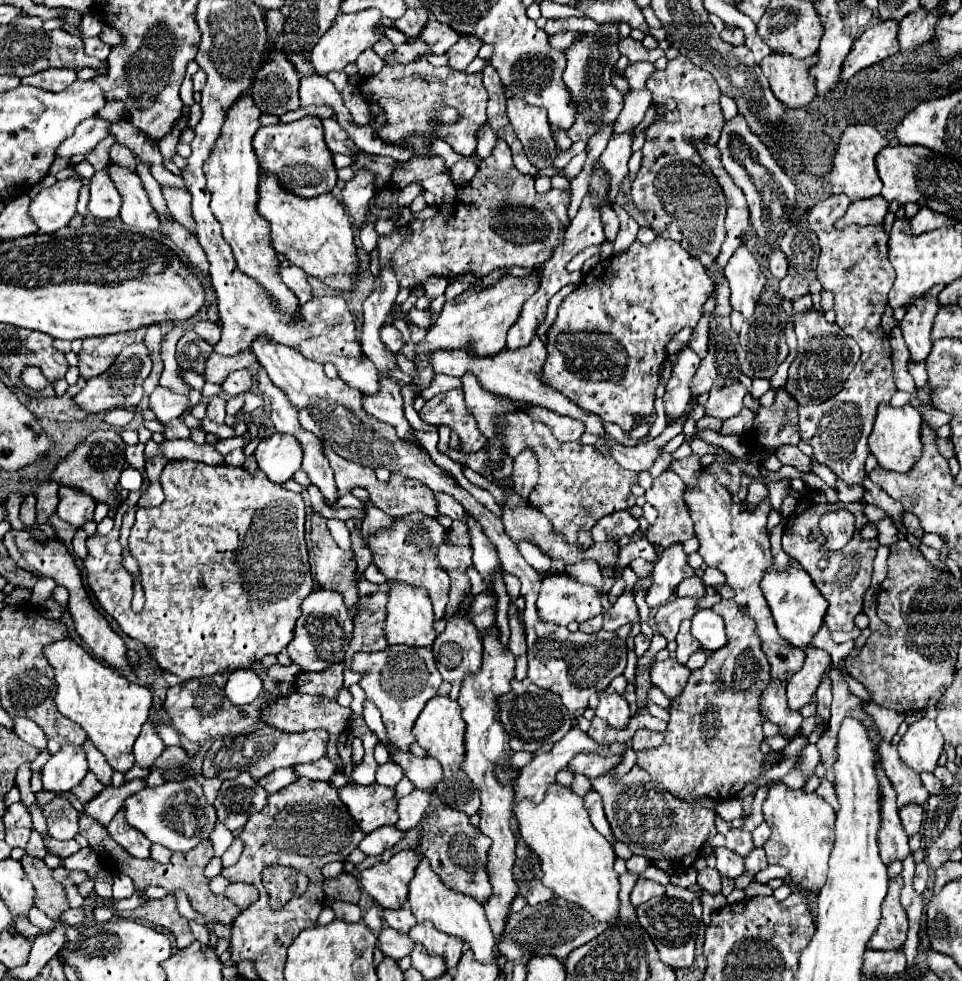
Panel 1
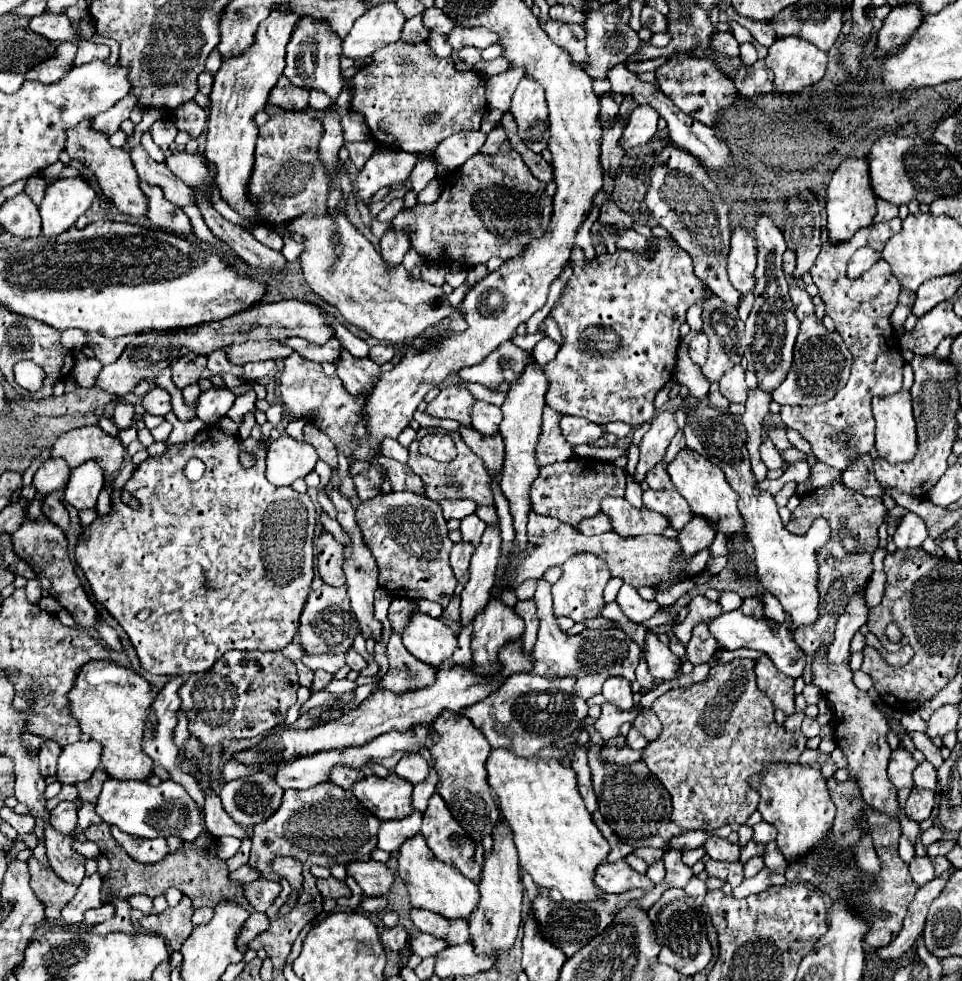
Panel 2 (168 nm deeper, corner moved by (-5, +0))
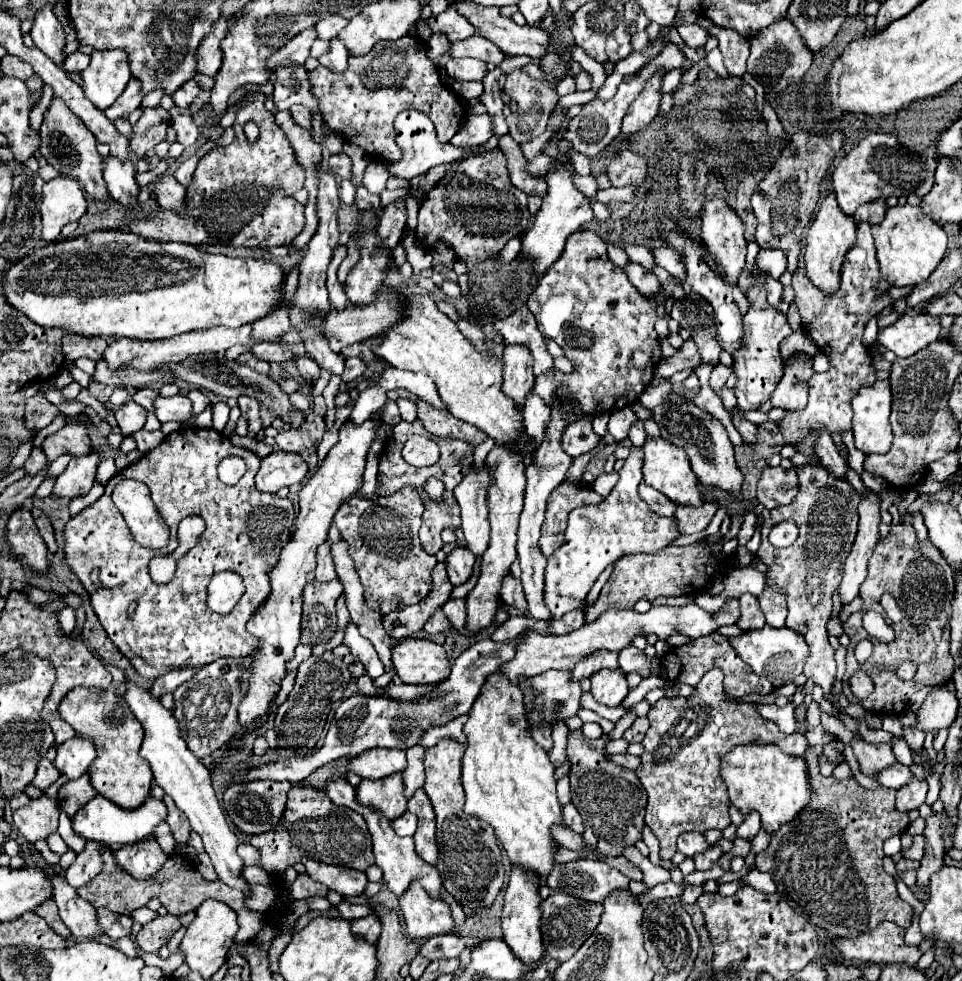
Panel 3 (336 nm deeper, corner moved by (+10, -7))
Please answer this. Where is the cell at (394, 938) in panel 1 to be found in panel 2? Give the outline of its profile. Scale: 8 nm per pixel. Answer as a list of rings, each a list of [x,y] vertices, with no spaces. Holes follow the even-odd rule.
[[[416,933],[414,937],[408,939],[408,945],[412,945],[412,953],[418,955],[418,957],[430,957],[430,955],[436,955],[438,951],[446,949],[446,941],[438,939],[438,937],[432,937],[428,933]]]

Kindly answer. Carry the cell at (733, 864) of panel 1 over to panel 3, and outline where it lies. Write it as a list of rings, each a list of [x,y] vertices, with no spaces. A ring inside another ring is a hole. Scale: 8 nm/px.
[[[683,832],[677,840],[677,850],[685,856],[695,856],[699,852],[705,852],[707,848],[709,844],[701,832]]]

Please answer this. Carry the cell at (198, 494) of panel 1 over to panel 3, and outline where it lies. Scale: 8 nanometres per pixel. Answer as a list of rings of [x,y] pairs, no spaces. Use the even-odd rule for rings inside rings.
[[[181,428],[177,432],[171,432],[157,448],[147,452],[139,462],[117,472],[107,482],[105,494],[67,522],[65,560],[71,566],[71,570],[77,574],[77,578],[83,582],[85,590],[91,594],[93,610],[99,616],[99,622],[105,628],[107,636],[131,660],[133,668],[141,676],[157,678],[167,668],[187,668],[187,666],[201,668],[205,664],[211,664],[217,658],[249,656],[257,648],[257,638],[249,636],[249,632],[245,630],[245,624],[251,618],[253,610],[259,608],[261,602],[267,600],[269,590],[271,590],[267,572],[277,564],[279,552],[281,552],[283,544],[289,540],[291,530],[293,530],[293,504],[291,504],[291,500],[281,500],[281,504],[277,506],[277,504],[273,504],[273,494],[263,494],[255,488],[253,476],[259,470],[259,462],[261,462],[261,458],[255,452],[251,452],[247,448],[233,446],[231,440],[217,430]],[[227,456],[239,456],[247,464],[245,476],[233,486],[227,486],[217,478],[217,466]],[[125,478],[143,480],[149,486],[155,508],[171,530],[171,540],[169,540],[167,548],[145,550],[143,546],[139,546],[133,540],[121,512],[117,510],[117,506],[111,500],[113,486]],[[191,514],[197,514],[205,520],[205,532],[201,534],[199,544],[195,548],[191,548],[177,562],[177,572],[175,572],[175,578],[171,582],[167,582],[167,584],[153,582],[149,576],[149,568],[147,568],[149,560],[157,554],[171,554],[177,548],[177,524],[181,522],[181,518],[191,516]],[[223,570],[239,570],[241,578],[245,580],[245,588],[247,588],[245,594],[241,596],[241,600],[237,602],[235,610],[227,616],[211,612],[205,604],[207,584],[209,584],[211,576],[215,572],[223,572]],[[131,602],[137,602],[133,616],[129,616],[129,610],[127,610]]]

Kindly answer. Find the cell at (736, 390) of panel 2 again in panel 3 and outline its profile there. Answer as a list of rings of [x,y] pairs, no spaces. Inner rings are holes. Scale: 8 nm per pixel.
[[[717,364],[717,366],[713,368],[713,372],[711,372],[711,380],[709,380],[709,386],[711,386],[715,392],[719,392],[719,390],[725,386],[727,378],[731,376],[731,372],[733,372],[733,368],[731,368],[731,366],[723,366],[723,364]]]

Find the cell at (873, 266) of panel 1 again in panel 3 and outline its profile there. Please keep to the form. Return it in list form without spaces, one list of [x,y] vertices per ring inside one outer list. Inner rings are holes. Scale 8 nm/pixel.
[[[857,222],[857,242],[845,256],[843,270],[841,270],[841,288],[837,290],[837,294],[823,296],[823,292],[809,282],[803,268],[795,270],[791,286],[795,290],[793,302],[799,308],[803,328],[813,338],[817,348],[823,354],[827,354],[833,364],[829,372],[813,374],[809,378],[809,402],[805,410],[787,412],[787,416],[779,422],[787,444],[795,444],[797,452],[813,456],[815,454],[811,448],[815,438],[813,432],[821,428],[829,432],[839,432],[839,434],[849,430],[851,418],[853,418],[851,398],[857,394],[859,388],[871,386],[873,380],[877,380],[869,350],[861,344],[861,338],[863,338],[865,324],[883,308],[891,306],[893,300],[889,296],[891,284],[885,284],[885,280],[881,280],[881,274],[877,272],[877,256],[875,256],[871,226],[865,222]]]

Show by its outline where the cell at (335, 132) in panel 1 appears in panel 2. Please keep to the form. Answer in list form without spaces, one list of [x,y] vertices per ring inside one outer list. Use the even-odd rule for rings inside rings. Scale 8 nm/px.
[[[344,141],[344,147],[350,151],[350,161],[356,165],[356,169],[362,169],[364,161],[368,161],[368,157],[374,153],[372,141]]]

